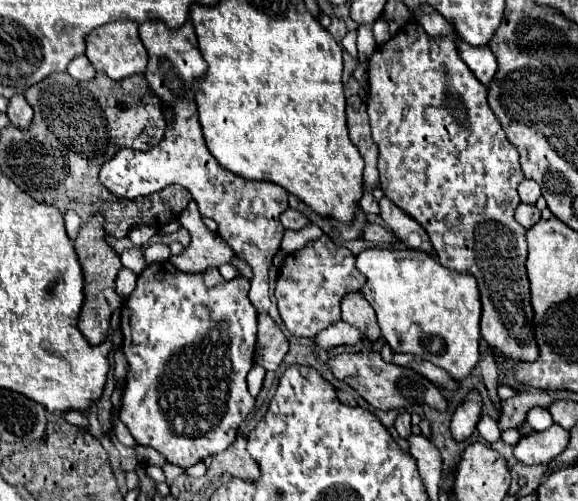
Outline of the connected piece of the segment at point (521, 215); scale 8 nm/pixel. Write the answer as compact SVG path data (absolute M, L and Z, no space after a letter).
M518 204L514 218L524 226L524 228L532 228L538 220L540 220L540 210L534 204Z

